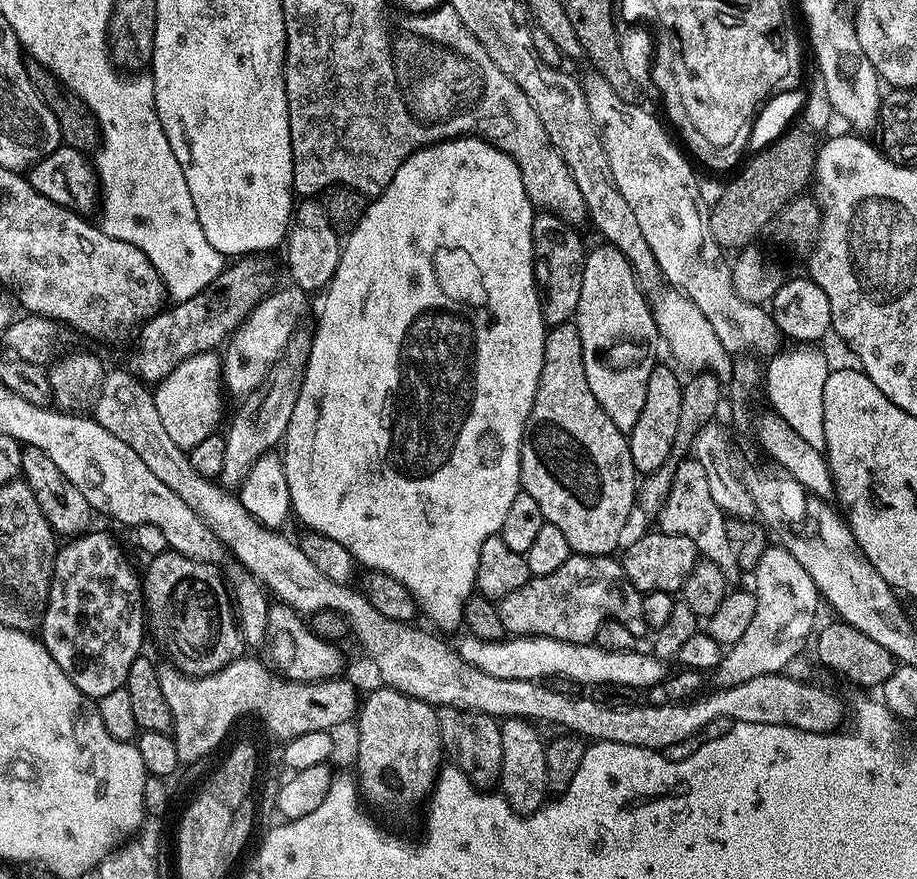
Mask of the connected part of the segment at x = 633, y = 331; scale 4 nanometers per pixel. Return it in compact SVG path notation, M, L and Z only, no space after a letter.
M600 242L596 249L589 251L584 257L582 270L582 298L578 298L578 310L574 317L578 334L582 338L582 358L586 366L586 382L590 382L590 390L594 390L594 398L598 398L598 406L606 410L610 422L618 426L625 434L634 430L638 417L642 415L642 405L646 402L646 382L650 382L650 370L658 363L656 344L661 343L658 326L652 316L652 304L649 297L638 286L634 270L613 244Z

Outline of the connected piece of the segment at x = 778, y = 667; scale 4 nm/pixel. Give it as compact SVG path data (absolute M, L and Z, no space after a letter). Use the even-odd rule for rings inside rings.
M779 546L765 547L762 558L754 569L754 576L756 576L754 622L750 622L746 634L738 638L738 642L731 644L720 660L718 684L722 688L750 682L750 678L783 673L787 669L784 667L807 644L809 647L814 629L817 627L816 607L821 607L822 597L814 586L814 578L806 574L802 562L798 562L794 554ZM812 627L814 627L813 632Z

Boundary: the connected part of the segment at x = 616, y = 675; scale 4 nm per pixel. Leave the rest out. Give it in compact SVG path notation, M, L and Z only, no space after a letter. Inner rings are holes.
M464 634L458 643L460 657L470 666L478 669L490 678L510 678L511 680L547 681L547 676L561 676L564 680L573 680L576 684L621 684L624 688L641 688L647 690L655 686L666 675L665 661L657 658L651 651L633 650L630 652L611 652L602 650L595 642L590 644L575 644L562 642L558 638L545 636L512 636L503 640L483 640L471 634Z

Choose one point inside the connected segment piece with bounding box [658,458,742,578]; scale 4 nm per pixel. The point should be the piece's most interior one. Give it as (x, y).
(689, 510)

